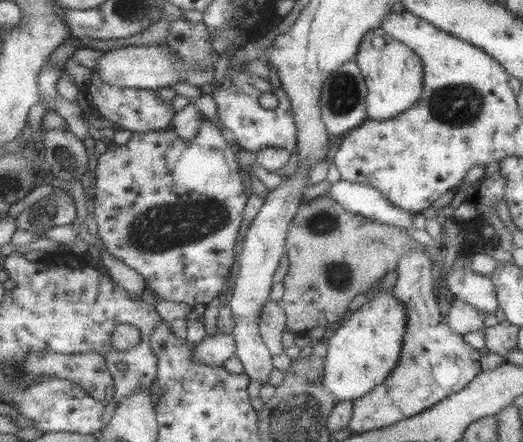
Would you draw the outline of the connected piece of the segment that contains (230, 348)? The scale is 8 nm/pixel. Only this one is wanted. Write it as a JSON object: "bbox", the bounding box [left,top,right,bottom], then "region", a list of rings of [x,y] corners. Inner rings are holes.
{"bbox":[194,328,237,367],"region":[[[216,328],[211,335],[206,335],[194,352],[194,361],[202,365],[220,367],[228,358],[237,352],[237,342],[233,334],[226,334],[222,329]]]}

